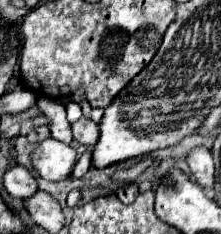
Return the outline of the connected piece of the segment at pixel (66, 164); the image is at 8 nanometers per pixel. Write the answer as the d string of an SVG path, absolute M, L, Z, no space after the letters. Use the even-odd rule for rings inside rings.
M48 137L34 145L30 161L42 179L62 181L68 179L74 169L76 151L70 145L64 145L62 141Z

